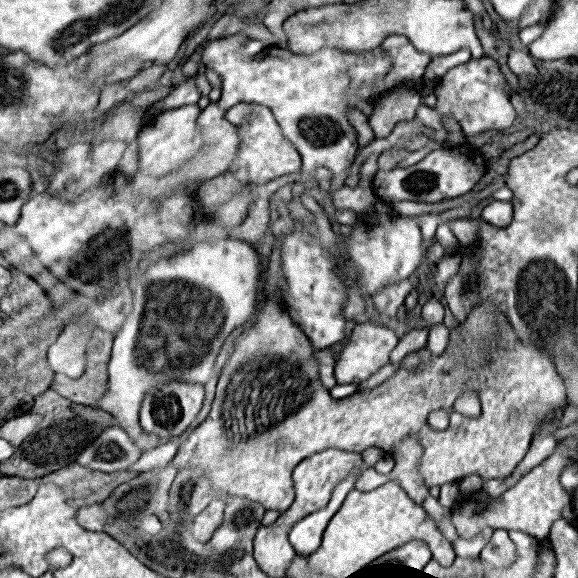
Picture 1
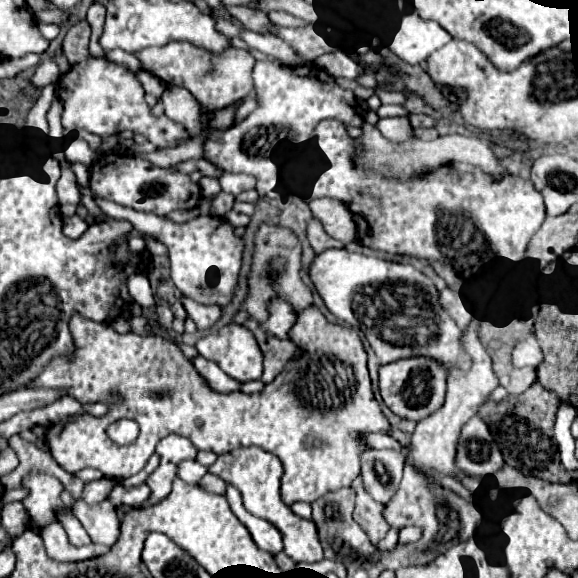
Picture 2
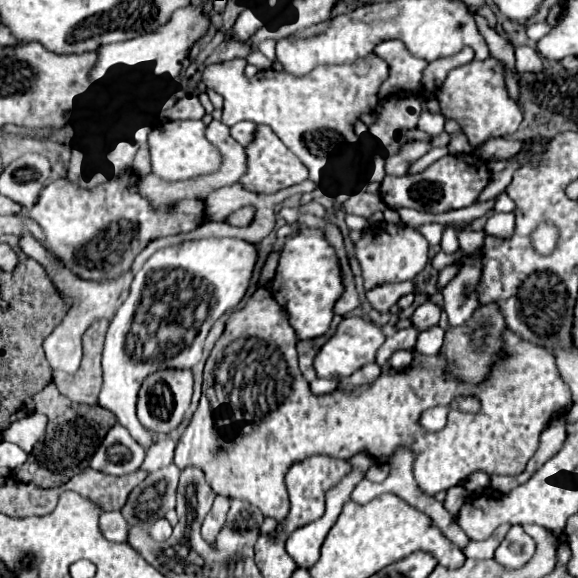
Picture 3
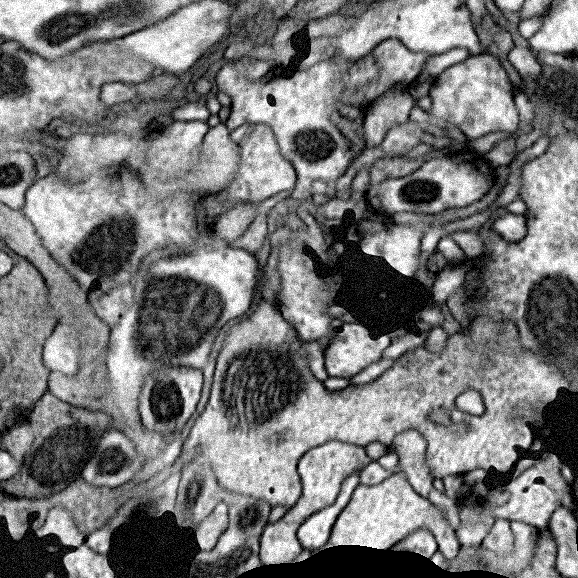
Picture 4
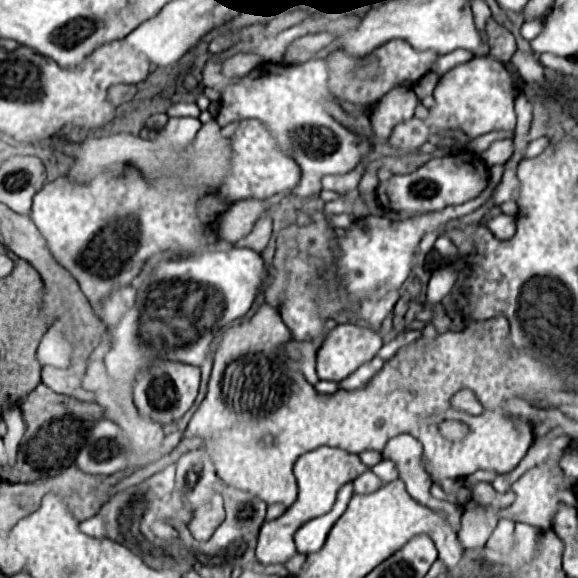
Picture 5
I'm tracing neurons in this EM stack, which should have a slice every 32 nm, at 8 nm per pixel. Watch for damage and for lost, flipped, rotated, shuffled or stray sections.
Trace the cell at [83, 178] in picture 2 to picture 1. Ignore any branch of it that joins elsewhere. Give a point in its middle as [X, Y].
[385, 248]

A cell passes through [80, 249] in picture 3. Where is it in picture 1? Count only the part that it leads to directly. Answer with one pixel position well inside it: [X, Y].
[90, 244]

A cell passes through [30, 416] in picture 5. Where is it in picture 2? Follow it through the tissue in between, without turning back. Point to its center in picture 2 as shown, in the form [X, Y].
[523, 425]

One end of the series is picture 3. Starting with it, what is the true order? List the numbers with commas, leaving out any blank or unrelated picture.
3, 1, 4, 5, 2

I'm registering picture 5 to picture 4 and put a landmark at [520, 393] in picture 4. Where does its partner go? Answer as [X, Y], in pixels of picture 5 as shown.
[516, 390]

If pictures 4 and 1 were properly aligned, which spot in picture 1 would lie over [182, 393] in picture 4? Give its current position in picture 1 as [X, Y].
[182, 402]

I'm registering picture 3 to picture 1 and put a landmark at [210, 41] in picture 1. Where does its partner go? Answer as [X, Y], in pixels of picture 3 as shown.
[209, 65]

